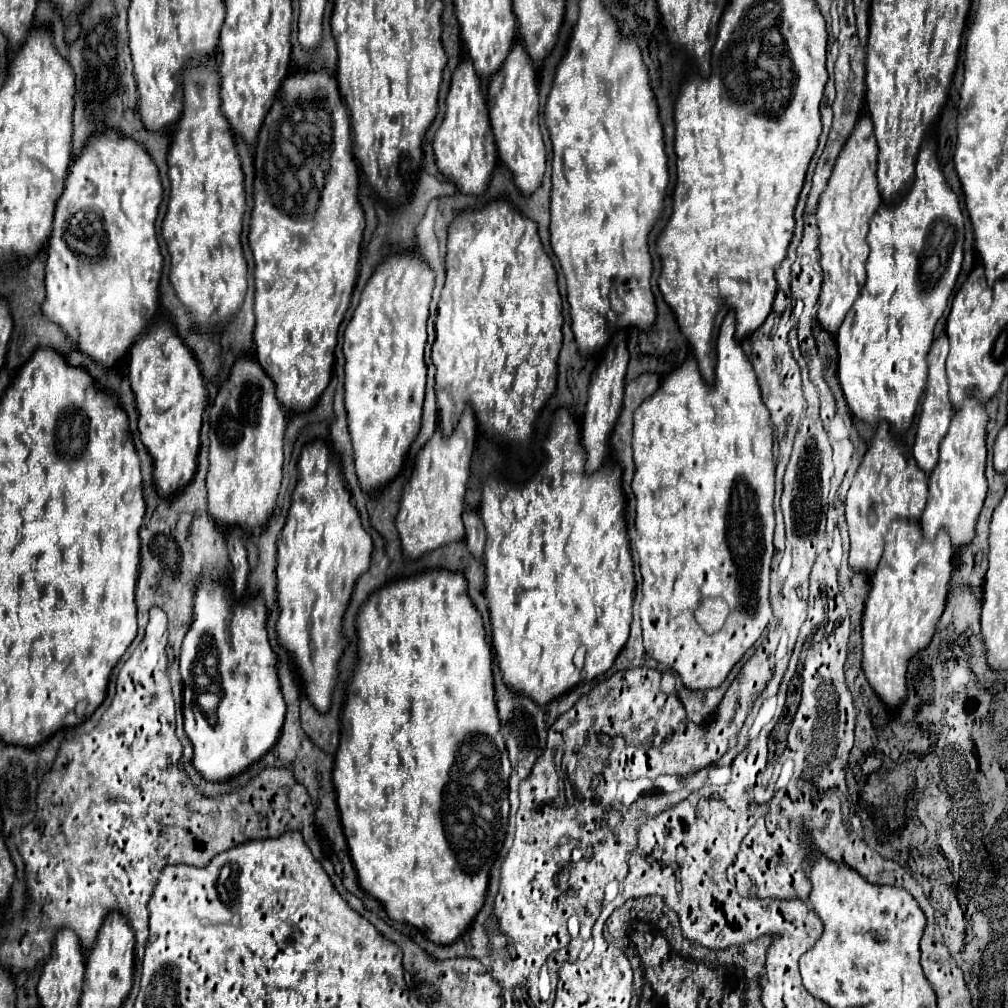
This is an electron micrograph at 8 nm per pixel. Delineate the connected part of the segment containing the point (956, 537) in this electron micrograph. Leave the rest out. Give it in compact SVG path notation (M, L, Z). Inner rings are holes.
M975 397L967 399L951 419L951 427L945 439L941 441L939 463L929 477L929 499L921 515L923 537L927 537L929 541L935 539L935 533L939 529L945 529L951 537L953 549L961 549L969 545L975 535L975 525L987 495L987 477L985 477L987 419L989 417L985 413L983 403Z

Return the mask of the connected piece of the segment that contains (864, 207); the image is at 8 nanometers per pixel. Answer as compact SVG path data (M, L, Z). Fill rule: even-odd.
M863 115L857 121L853 133L849 135L843 151L835 161L833 175L819 199L817 209L817 221L821 229L819 263L823 269L823 283L817 299L817 321L829 333L837 333L847 311L855 303L859 289L863 287L863 281L867 279L865 261L869 255L869 247L865 243L865 237L869 231L869 219L881 205L881 193L877 187L875 171L877 171L877 141L873 135L871 119Z

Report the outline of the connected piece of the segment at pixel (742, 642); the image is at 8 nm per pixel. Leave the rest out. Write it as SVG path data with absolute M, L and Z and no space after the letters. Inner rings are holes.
M727 313L719 329L713 385L703 381L695 359L689 357L637 407L633 421L633 461L635 475L631 487L637 499L635 549L643 575L641 623L645 651L655 661L677 671L687 689L719 687L769 623L769 575L775 551L773 429L753 365L735 339L733 313ZM705 597L721 597L729 605L725 625L711 635L703 633L693 617L693 611Z

